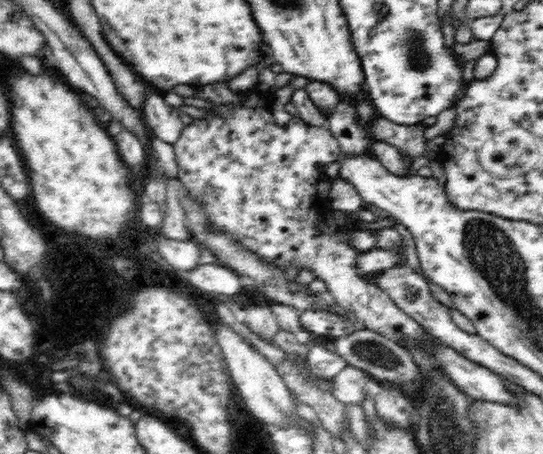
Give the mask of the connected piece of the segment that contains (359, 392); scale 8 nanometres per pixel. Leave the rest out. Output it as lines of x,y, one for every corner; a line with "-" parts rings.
347,365
330,386
330,393
346,404
362,404
365,394
375,388
375,379
362,368

